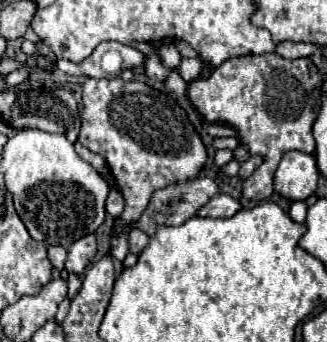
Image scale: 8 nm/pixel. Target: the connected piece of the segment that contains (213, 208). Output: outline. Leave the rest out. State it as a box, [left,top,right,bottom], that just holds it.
[197,194,243,218]

